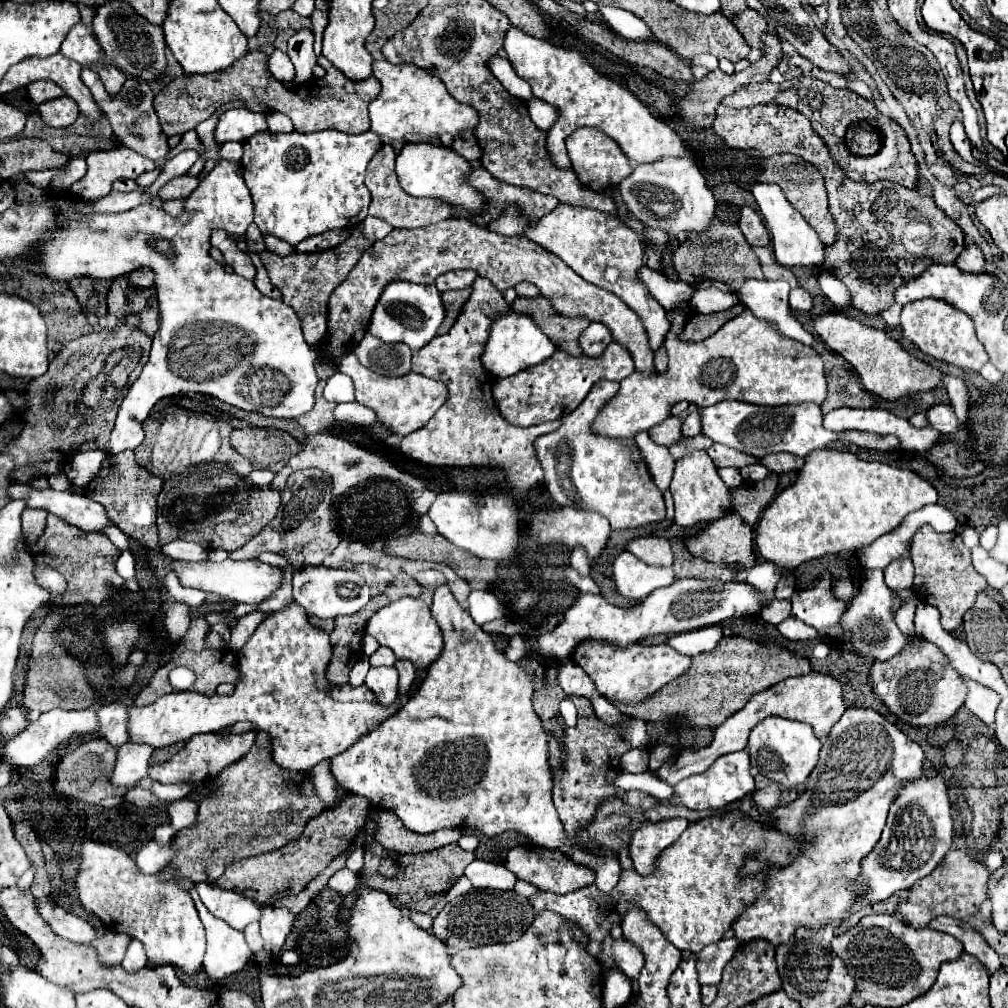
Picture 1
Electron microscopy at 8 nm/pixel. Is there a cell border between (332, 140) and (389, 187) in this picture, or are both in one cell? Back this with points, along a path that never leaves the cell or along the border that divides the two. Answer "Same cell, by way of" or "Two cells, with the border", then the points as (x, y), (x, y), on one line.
Two cells, with the border (368, 216), (371, 194), (364, 182), (366, 168), (373, 155), (381, 149), (384, 140)

